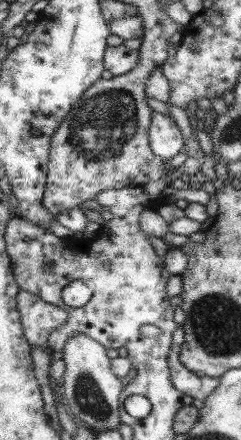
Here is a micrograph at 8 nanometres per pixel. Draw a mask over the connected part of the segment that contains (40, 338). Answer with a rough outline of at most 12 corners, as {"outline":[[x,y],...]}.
{"outline":[[22,289],[20,311],[29,343],[53,354],[49,339],[69,310]]}

